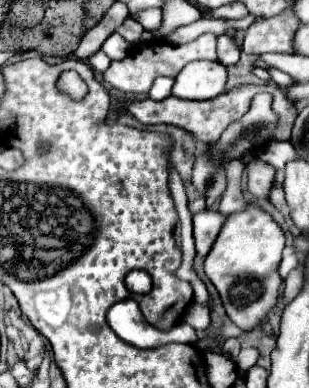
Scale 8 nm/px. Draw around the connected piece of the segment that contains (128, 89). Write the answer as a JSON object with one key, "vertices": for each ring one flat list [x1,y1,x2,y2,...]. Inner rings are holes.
{"vertices":[[201,34,193,42,187,42,181,46,173,46,163,40,137,44,129,50,129,54,123,60,111,62,111,66,103,72,103,80,107,86,111,86,119,92,125,92,125,94,147,94,157,76,173,76,175,78,181,72,181,68,193,60,217,60,215,46,217,46,215,34]]}

